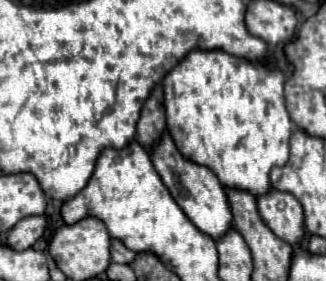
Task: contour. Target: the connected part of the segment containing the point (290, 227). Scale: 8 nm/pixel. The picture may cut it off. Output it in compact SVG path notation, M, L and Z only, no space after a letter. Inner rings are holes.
M271 190L257 198L259 216L263 222L291 246L297 246L305 236L303 206L287 192Z

